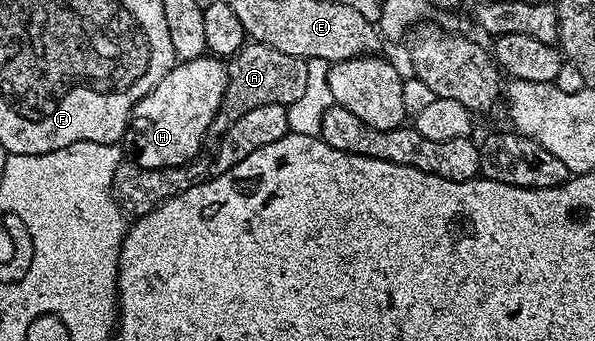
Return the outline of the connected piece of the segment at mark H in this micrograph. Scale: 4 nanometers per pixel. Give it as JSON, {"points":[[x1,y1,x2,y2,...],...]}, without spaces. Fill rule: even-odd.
{"points":[[203,55,196,61,178,61,144,99,140,99,130,112,130,121,124,126,124,153,139,169,177,169,179,165,193,162,202,140,210,133,210,124,222,105,222,96,230,78,225,60,213,55]]}

